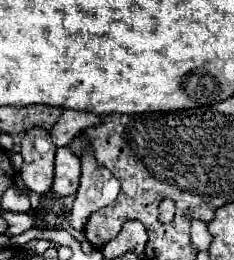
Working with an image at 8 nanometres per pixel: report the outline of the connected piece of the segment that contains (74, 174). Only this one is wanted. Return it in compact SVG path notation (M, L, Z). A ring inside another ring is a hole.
M58 148L56 152L56 174L52 190L58 196L76 194L80 182L80 160L70 148Z

